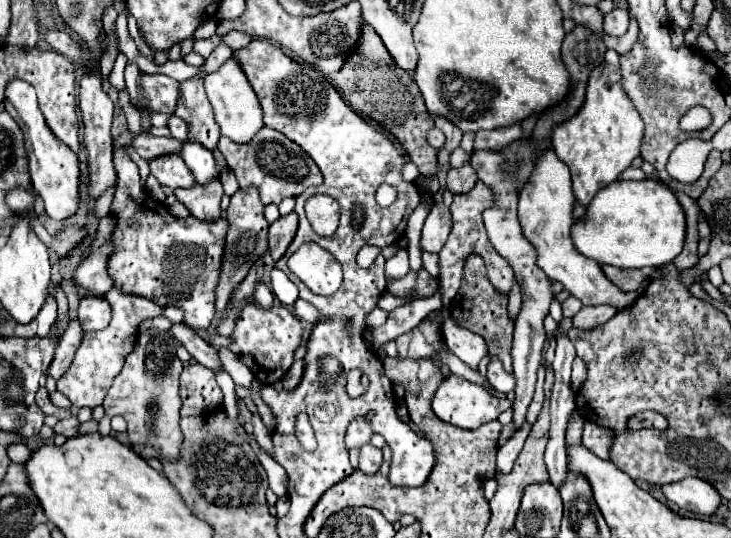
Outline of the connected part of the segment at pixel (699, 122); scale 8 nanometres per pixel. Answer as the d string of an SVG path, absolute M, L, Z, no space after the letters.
M698 105L693 107L693 109L689 109L689 111L681 117L679 128L688 133L702 131L709 125L709 121L711 121L709 111Z

